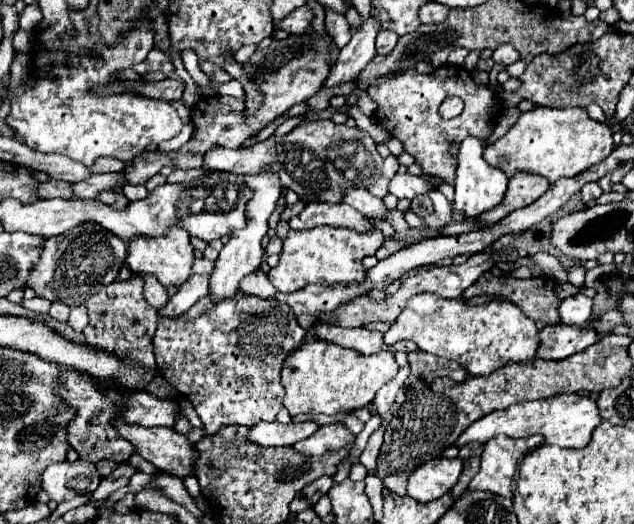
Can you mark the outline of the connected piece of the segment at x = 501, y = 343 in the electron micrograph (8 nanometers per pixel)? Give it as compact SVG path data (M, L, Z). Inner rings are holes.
M435 294L413 296L391 328L385 332L385 344L413 340L423 352L459 362L471 376L487 376L507 362L529 362L535 358L539 336L535 322L527 318L515 304L493 300L469 306L463 298L443 300Z

